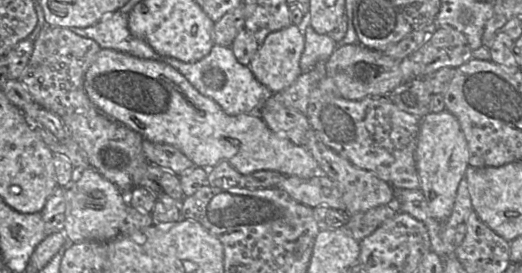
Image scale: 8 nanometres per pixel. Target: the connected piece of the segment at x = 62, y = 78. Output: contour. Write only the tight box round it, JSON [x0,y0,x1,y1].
[18,25,103,118]

